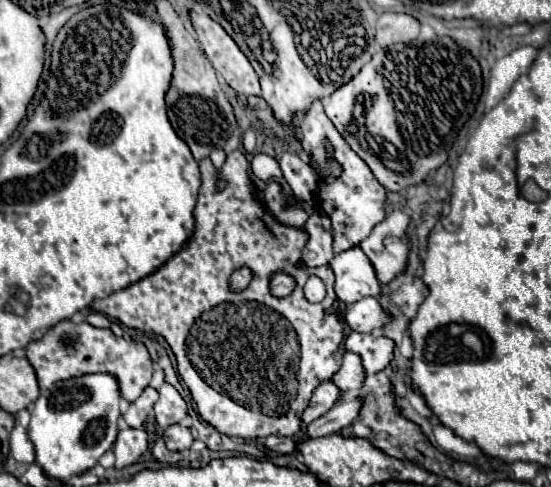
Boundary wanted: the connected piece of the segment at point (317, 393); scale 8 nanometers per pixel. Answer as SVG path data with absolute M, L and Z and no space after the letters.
M327 380L327 382L321 382L315 390L313 390L313 398L309 402L309 406L305 408L305 412L301 414L301 426L309 426L313 420L317 420L319 416L323 416L327 410L331 410L335 406L339 398L339 388Z

